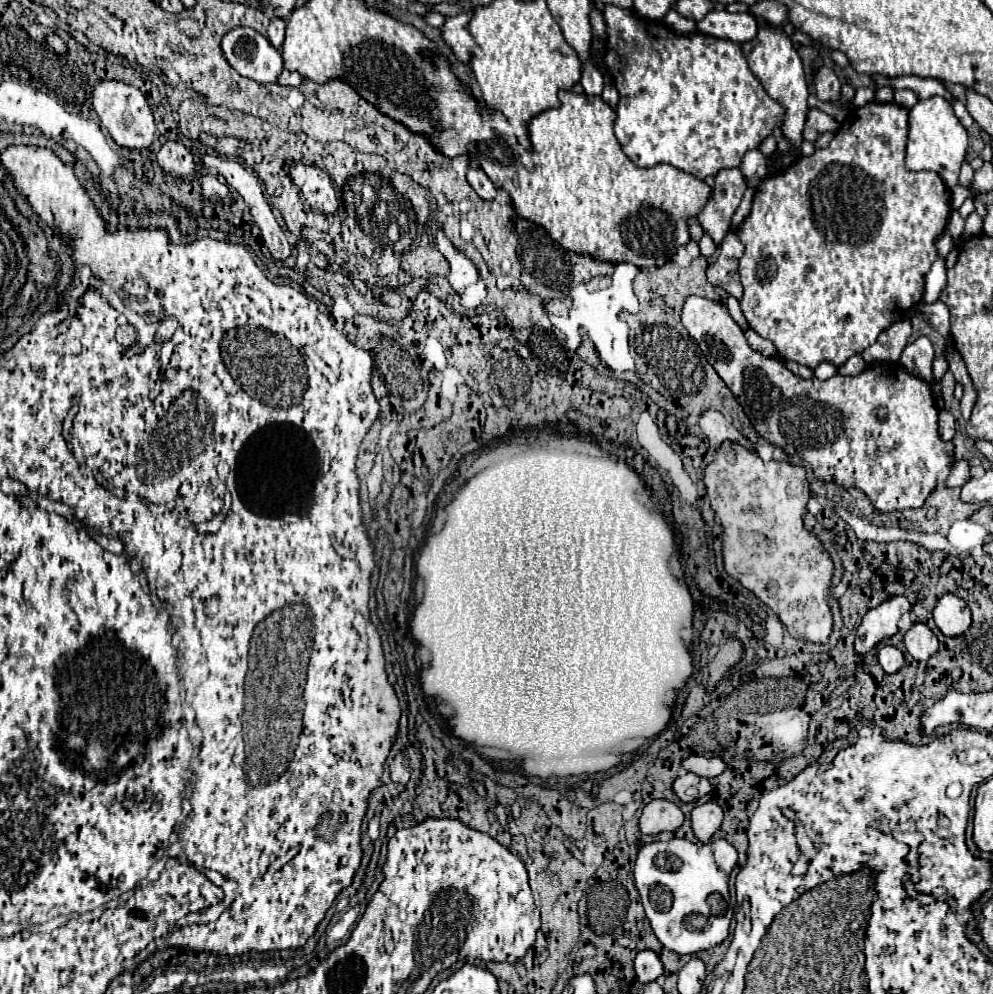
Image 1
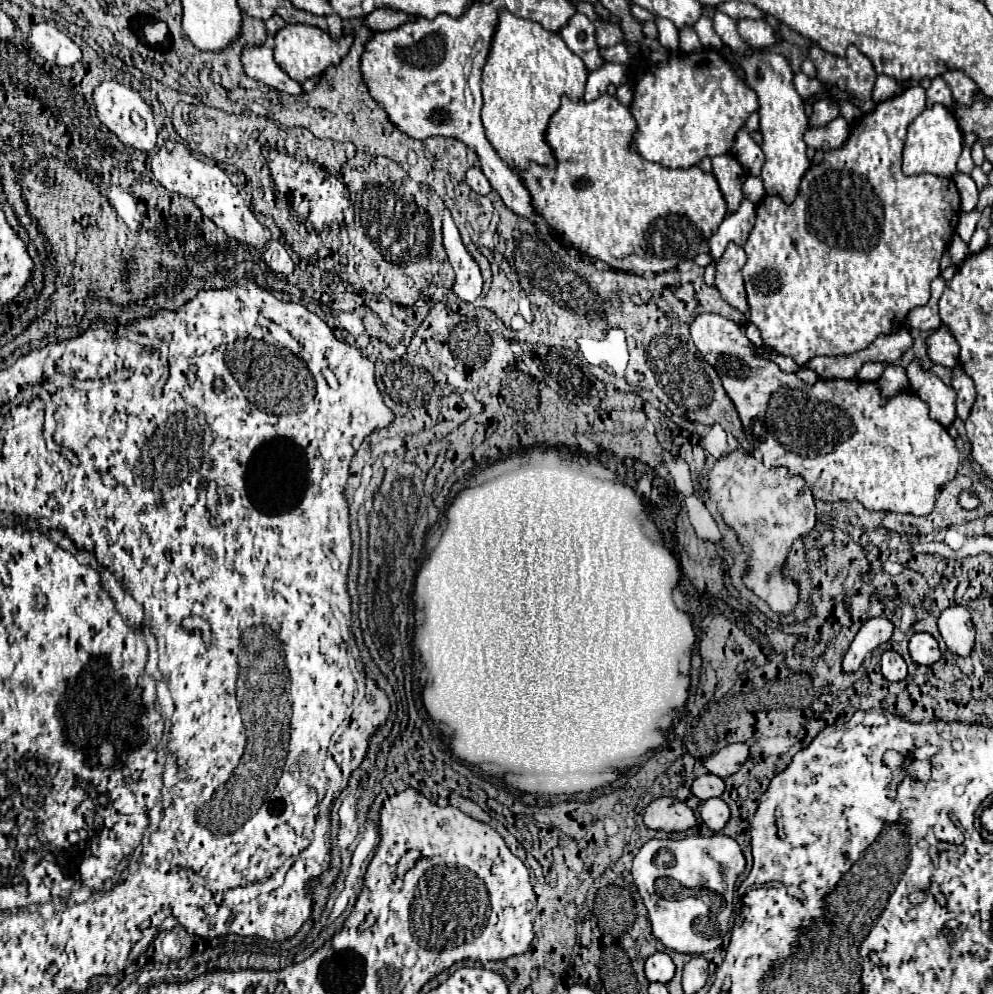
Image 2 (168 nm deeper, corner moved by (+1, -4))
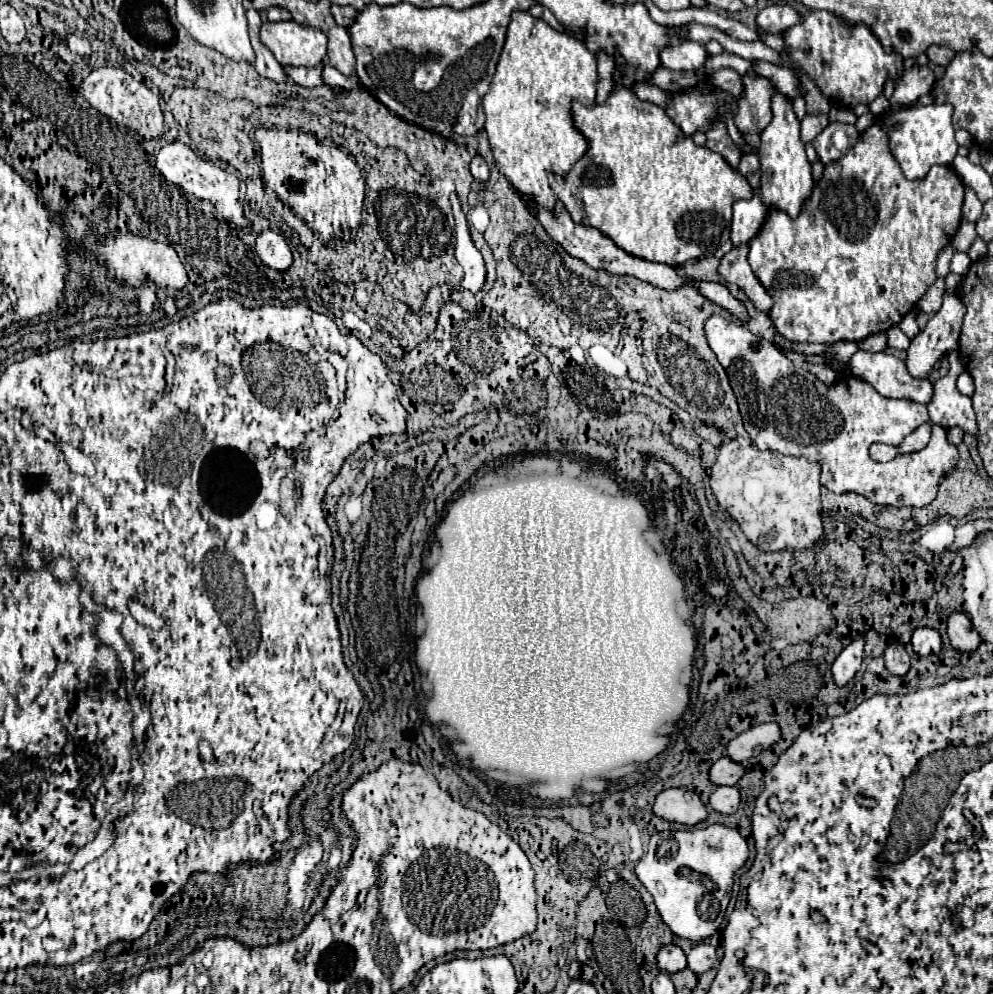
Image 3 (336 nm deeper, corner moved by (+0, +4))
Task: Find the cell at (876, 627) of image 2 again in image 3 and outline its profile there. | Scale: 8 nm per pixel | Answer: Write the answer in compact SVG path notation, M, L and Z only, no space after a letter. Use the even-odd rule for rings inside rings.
M860 636L852 644L848 644L832 664L832 678L836 686L846 686L854 678L854 674L860 670L862 658L864 658L864 638Z

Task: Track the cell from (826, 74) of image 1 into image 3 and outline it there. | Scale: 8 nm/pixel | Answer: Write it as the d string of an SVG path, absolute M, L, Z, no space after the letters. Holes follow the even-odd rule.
M808 114L808 116L802 120L802 142L804 142L804 144L812 142L826 126L828 126L828 116L826 116L826 114L820 114L820 116Z

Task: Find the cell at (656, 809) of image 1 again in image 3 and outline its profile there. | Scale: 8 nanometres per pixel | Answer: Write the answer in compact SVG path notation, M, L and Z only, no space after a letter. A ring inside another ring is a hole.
M670 788L658 794L654 802L654 814L670 822L694 826L706 820L708 810L696 792L686 788Z

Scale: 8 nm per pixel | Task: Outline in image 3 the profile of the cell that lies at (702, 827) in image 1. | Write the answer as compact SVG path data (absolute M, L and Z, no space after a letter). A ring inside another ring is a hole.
M716 786L710 796L710 806L722 814L734 814L740 806L740 792L736 786Z

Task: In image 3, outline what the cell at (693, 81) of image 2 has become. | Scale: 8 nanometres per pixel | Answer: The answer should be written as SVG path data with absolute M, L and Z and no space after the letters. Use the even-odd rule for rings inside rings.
M698 86L672 92L674 100L666 114L680 126L682 134L692 136L696 130L706 132L708 118L716 118L716 94L702 94Z

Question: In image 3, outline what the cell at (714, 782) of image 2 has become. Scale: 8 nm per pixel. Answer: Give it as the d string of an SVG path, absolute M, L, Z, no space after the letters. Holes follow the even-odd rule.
M730 756L720 758L718 762L712 764L710 768L710 780L714 784L724 784L724 786L734 786L740 778L744 776L744 766L734 762Z

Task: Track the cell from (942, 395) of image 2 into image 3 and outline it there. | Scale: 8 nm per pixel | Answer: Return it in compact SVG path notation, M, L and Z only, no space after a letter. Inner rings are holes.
M958 350L950 352L947 356L950 364L950 372L934 382L934 396L928 404L928 412L934 424L940 424L942 428L960 426L964 432L976 436L976 416L974 408L968 396L960 394L956 388L958 374L964 372L964 364L960 360Z

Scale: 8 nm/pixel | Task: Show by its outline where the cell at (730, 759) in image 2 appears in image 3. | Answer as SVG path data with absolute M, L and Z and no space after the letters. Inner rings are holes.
M776 722L758 724L754 728L742 732L740 736L736 736L728 744L726 752L728 752L728 756L732 756L732 760L746 762L752 756L758 756L762 750L766 750L774 742L778 742L780 738L782 738L782 732L780 732L780 726Z

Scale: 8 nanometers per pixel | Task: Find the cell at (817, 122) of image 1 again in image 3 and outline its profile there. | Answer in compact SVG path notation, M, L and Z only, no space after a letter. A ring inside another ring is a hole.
M828 124L824 132L812 142L812 146L818 152L818 160L826 166L830 162L836 162L856 144L858 140L858 130L852 124Z

